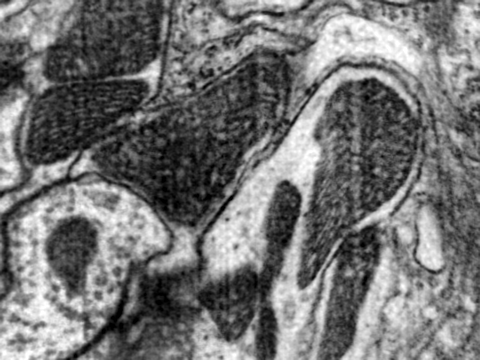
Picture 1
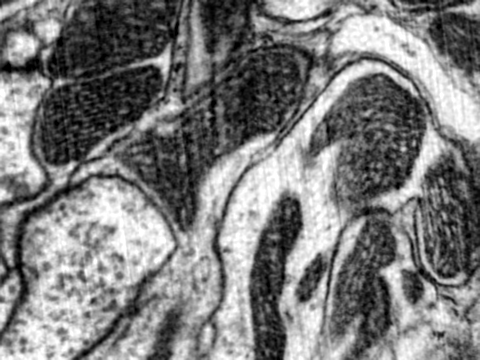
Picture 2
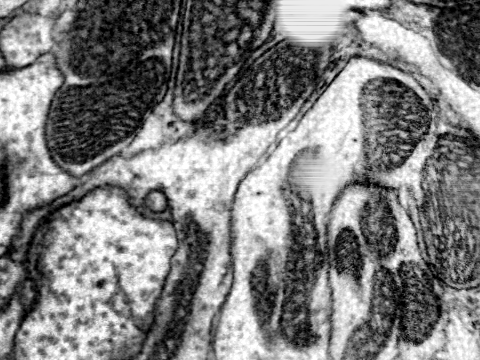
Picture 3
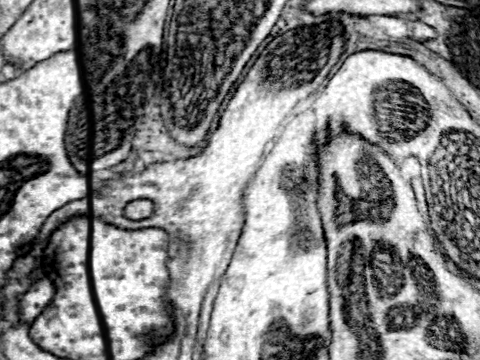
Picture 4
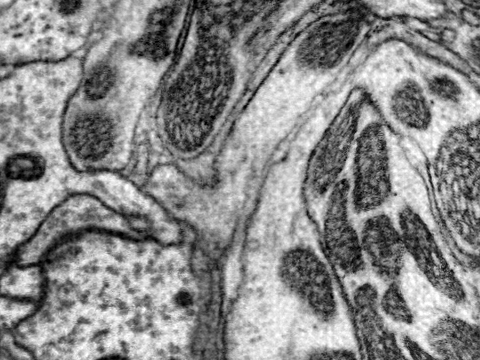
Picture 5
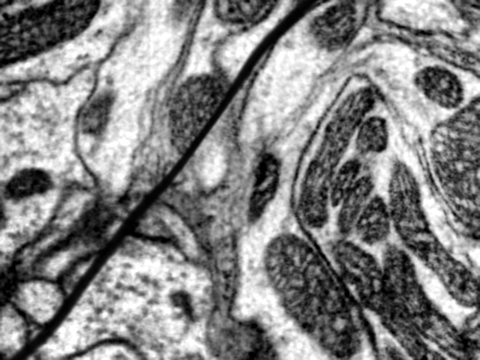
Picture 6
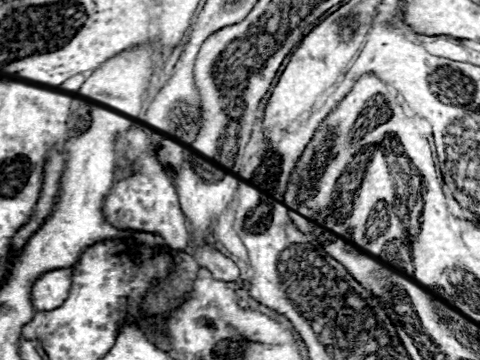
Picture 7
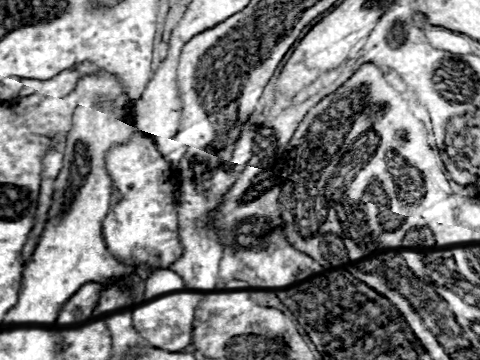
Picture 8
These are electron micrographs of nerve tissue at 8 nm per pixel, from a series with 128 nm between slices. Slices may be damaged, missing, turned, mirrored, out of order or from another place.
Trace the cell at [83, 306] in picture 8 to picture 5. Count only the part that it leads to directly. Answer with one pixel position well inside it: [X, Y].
[21, 282]

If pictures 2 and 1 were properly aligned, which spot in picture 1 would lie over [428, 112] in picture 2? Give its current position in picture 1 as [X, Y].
[428, 116]

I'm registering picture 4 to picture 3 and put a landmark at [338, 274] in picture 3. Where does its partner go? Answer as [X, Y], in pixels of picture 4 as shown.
[334, 269]

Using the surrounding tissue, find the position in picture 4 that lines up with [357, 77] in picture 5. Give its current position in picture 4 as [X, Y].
[350, 78]

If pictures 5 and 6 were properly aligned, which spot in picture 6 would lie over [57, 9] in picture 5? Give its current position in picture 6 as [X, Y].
[64, 19]

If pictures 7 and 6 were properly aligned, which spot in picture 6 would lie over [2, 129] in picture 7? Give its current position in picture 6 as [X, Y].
[8, 153]

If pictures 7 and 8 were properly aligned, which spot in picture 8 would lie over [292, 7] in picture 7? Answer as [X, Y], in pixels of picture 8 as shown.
[290, 3]

